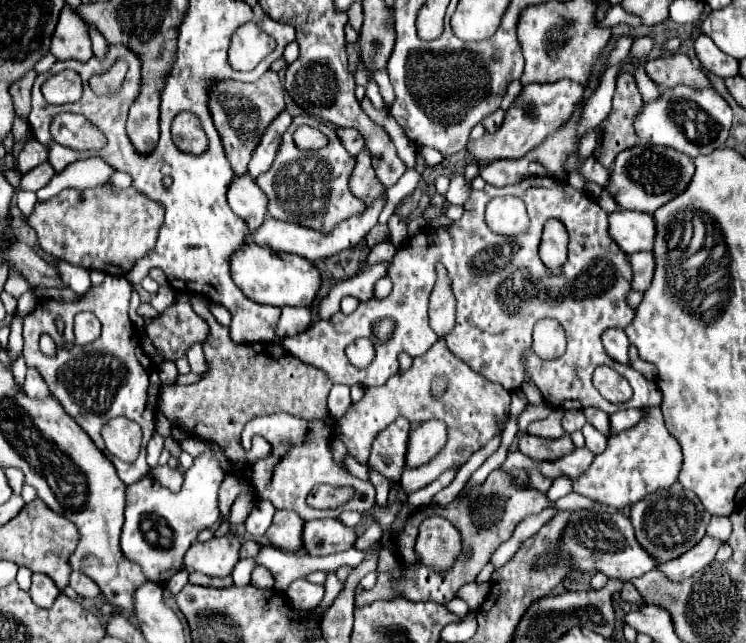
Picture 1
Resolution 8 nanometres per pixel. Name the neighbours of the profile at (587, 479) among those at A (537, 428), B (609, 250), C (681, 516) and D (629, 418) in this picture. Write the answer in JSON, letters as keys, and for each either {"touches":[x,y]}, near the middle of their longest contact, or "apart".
{"A":"apart","B":{"touches":[652,406]},"C":{"touches":[650,494]},"D":{"touches":[629,428]}}

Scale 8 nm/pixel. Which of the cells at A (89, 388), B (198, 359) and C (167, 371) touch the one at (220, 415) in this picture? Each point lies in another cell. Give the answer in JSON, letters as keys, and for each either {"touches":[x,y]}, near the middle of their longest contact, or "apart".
{"A":{"touches":[158,398]},"B":{"touches":[205,359]},"C":{"touches":[168,384]}}

